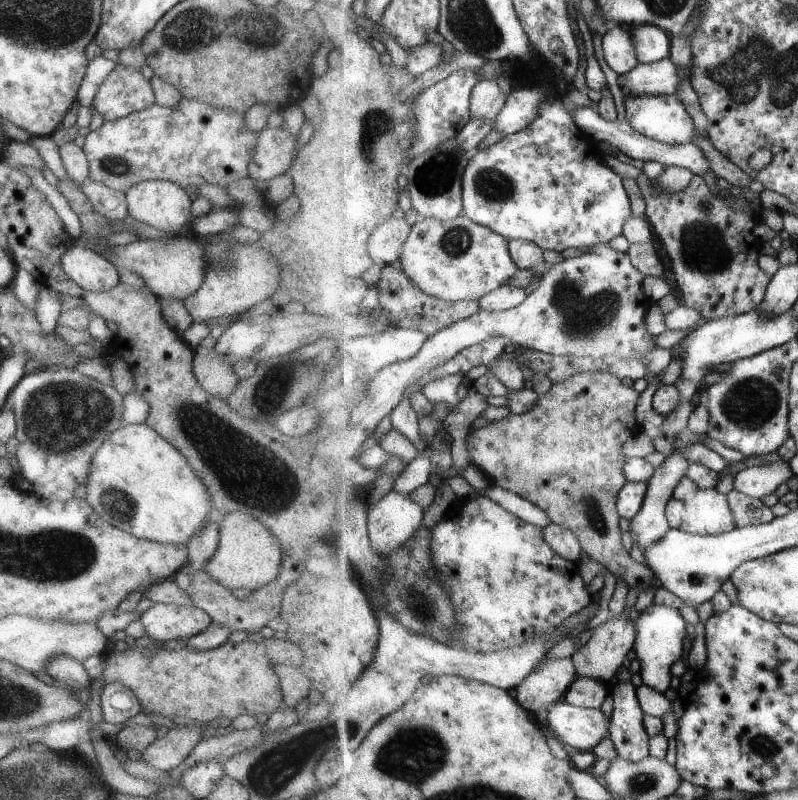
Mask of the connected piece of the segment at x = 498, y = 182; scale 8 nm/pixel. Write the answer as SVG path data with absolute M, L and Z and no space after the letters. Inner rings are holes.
M560 94L550 95L550 100L544 102L538 108L538 118L532 120L532 124L528 124L528 128L524 128L521 132L514 133L504 137L499 143L489 147L486 150L479 151L479 154L472 160L468 166L464 178L464 202L465 202L465 215L472 218L477 224L482 224L503 235L510 241L515 239L523 239L526 241L538 244L544 251L553 250L556 252L564 252L568 248L593 248L598 244L607 244L612 242L614 238L624 235L625 225L632 217L632 202L630 202L630 194L626 190L626 186L622 184L622 176L618 172L614 172L612 168L608 168L601 158L604 154L601 151L598 141L588 135L578 124L575 122L575 117L572 113L566 110L564 106L564 98Z

